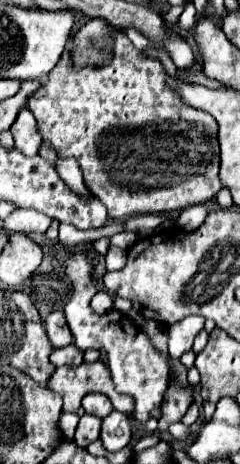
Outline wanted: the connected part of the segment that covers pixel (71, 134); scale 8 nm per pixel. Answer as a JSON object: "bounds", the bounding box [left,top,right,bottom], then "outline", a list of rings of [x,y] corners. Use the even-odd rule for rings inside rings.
{"bounds":[28,31,222,219],"outline":[[[116,31],[114,59],[106,67],[84,67],[80,71],[70,71],[68,51],[70,44],[64,51],[64,59],[60,59],[48,75],[48,83],[30,97],[28,107],[38,121],[42,141],[48,143],[60,159],[74,157],[78,161],[88,191],[106,205],[112,219],[126,219],[140,213],[182,211],[190,205],[216,197],[222,187],[218,177],[218,123],[206,111],[186,105],[174,91],[166,91],[166,71],[158,61],[140,55],[124,31]]]}

